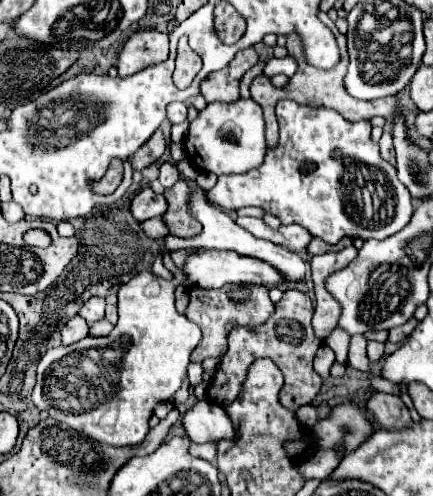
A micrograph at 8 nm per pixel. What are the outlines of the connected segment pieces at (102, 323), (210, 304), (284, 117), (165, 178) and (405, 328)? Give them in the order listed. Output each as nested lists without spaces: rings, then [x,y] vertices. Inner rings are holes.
[[[98,320],[90,324],[90,336],[108,336],[112,332],[112,324],[108,320]]]
[[[226,284],[222,288],[188,288],[190,304],[186,308],[186,318],[190,318],[194,324],[202,328],[202,340],[198,348],[192,352],[192,362],[202,362],[206,358],[222,358],[228,350],[228,326],[242,326],[242,328],[258,328],[264,324],[272,312],[274,304],[268,298],[266,286],[254,286],[254,284]]]
[[[280,100],[276,104],[276,116],[280,124],[280,142],[278,148],[268,150],[264,164],[256,170],[244,174],[228,174],[220,176],[216,186],[208,190],[208,200],[224,210],[238,210],[244,206],[260,206],[268,214],[276,216],[284,226],[300,224],[308,228],[314,236],[320,236],[326,242],[336,244],[340,238],[362,238],[362,240],[384,240],[396,232],[400,232],[412,218],[414,206],[409,190],[397,177],[396,168],[380,158],[378,144],[370,140],[370,122],[348,122],[338,112],[328,108],[306,108],[292,100]],[[360,164],[368,164],[379,168],[387,177],[394,194],[358,194],[358,184],[350,178],[350,170]]]
[[[162,162],[160,164],[160,178],[158,180],[160,180],[160,184],[164,188],[174,186],[178,182],[178,178],[180,178],[180,174],[178,174],[178,170],[176,170],[174,164],[170,164],[170,162]]]
[[[416,318],[408,320],[408,324],[402,324],[402,326],[392,328],[392,330],[390,330],[388,340],[390,340],[390,342],[402,342],[402,340],[406,340],[406,336],[414,330],[414,326],[416,326]]]

